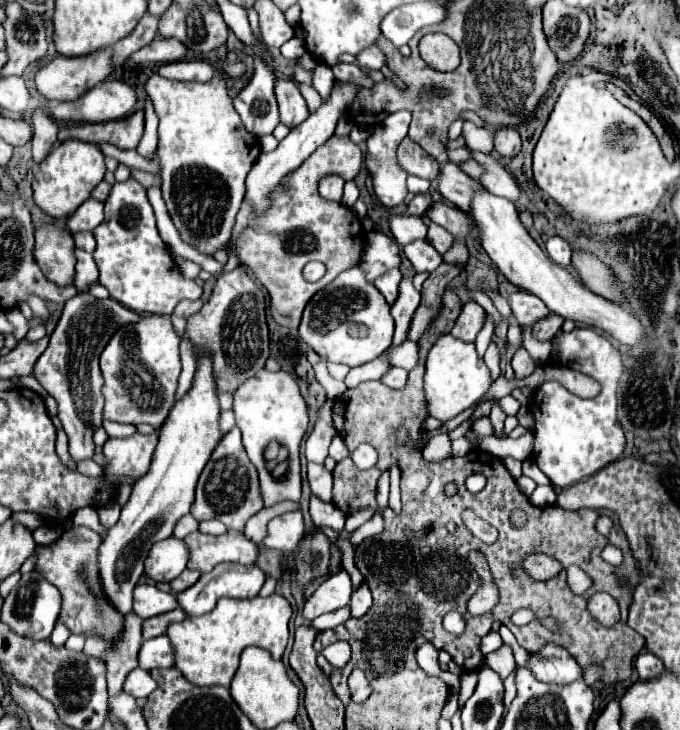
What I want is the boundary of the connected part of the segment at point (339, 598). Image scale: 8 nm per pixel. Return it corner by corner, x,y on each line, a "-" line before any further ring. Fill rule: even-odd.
343,569
341,573
329,577
327,581
323,581
317,591
305,601
305,607
303,607
303,619
309,623
313,621
315,617
323,615
323,613
329,613
333,609
339,609
339,607
345,607
349,603
349,597
351,597
351,591
353,591
353,585
351,585
351,577
349,573

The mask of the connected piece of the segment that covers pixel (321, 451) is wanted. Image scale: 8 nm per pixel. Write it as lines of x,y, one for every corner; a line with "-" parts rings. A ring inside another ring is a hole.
327,401
319,413
319,421
315,423
307,443
305,443
305,457
307,461
313,463
323,463
327,457
327,449
331,445
331,441
339,435
337,429
333,427
333,419
331,419
331,409
333,409
333,401

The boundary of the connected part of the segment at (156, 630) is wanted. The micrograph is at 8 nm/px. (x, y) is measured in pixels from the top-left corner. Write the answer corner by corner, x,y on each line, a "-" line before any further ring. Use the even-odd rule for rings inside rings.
177,607
177,609
169,611
169,613
163,613
163,615
145,619
145,621
143,621
143,639
153,639
153,637
159,637
159,635
165,635
169,623
183,621
185,617
187,617
185,611

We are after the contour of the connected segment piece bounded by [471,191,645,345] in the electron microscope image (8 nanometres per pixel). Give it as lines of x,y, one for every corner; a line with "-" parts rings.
481,191
479,195
473,197
471,215
477,221
481,243
485,247
487,255
497,265
497,269
505,275
505,279
509,283
537,295
541,301
545,301
545,305
551,309
551,313
561,315
563,319
601,327
625,345
639,345
645,339
639,319
635,319
627,309
619,307
617,303
603,299
601,295
595,295
593,291
589,291
565,267
559,267
541,251
541,247
531,239
531,235
521,225
519,213
509,199
491,195
489,191

